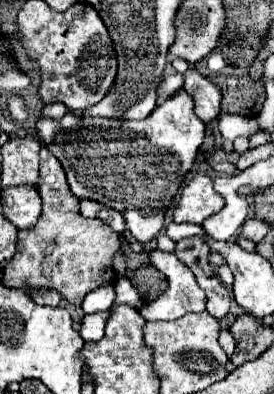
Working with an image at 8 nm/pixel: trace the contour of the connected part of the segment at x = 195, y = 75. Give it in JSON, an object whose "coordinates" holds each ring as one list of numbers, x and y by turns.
{"coordinates":[[187,70,183,74,183,88,193,98,193,112,203,120,209,122,219,116,219,104,221,104,221,92,219,88,199,74,197,70]]}

